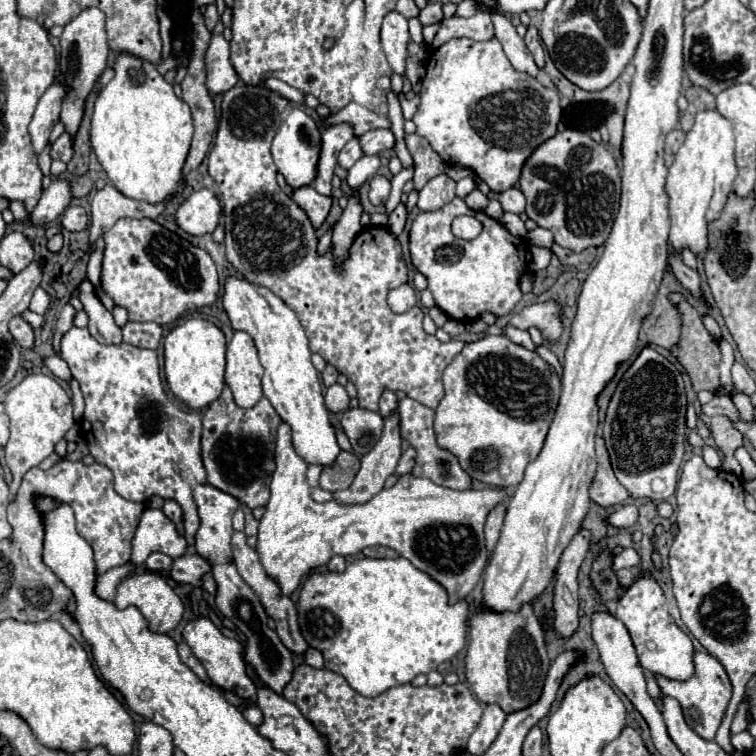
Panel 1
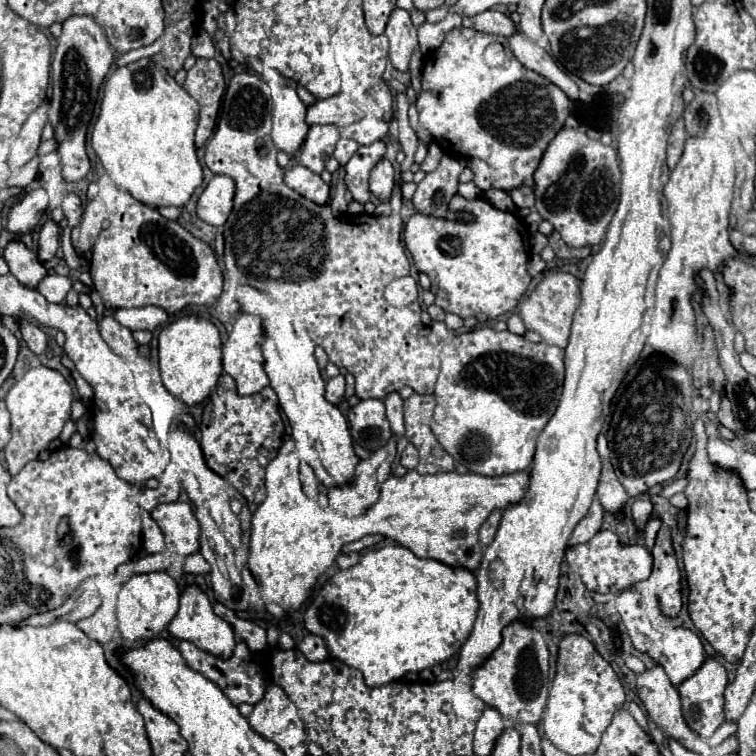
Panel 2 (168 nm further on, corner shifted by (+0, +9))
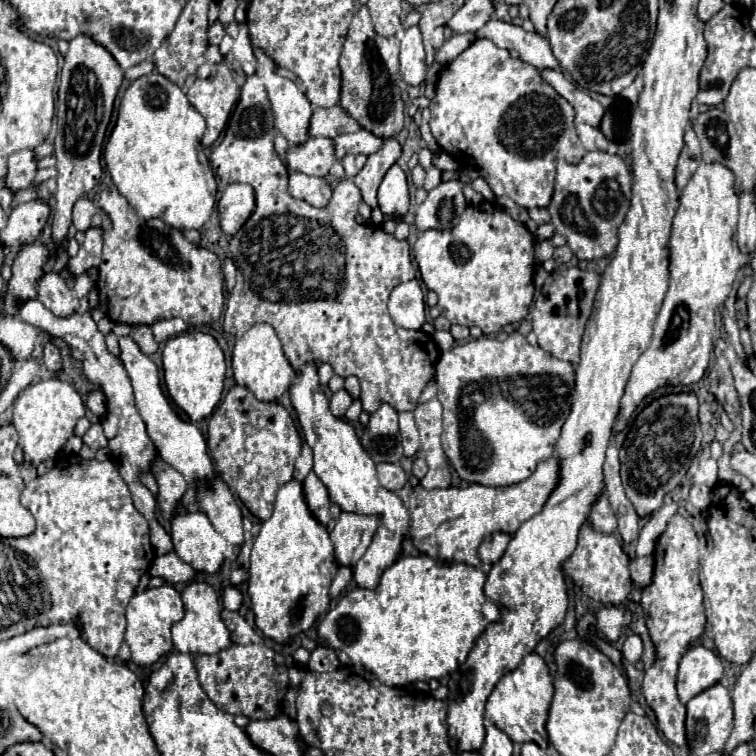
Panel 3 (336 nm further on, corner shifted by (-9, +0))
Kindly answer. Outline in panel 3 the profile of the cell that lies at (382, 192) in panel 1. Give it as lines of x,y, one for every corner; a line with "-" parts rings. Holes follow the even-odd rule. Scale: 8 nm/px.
398,164
386,172
378,188
378,206
386,216
404,216
408,212
408,182

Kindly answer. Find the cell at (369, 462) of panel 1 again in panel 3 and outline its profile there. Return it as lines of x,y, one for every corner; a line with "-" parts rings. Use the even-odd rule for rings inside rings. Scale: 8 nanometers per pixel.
342,512
330,532
330,538
334,542
336,562
354,566
370,546
372,536
376,534
380,524
382,518
378,514
370,516
370,514

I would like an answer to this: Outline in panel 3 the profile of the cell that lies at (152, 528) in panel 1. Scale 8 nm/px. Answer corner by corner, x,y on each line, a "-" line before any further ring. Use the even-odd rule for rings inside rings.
204,512
174,516
172,542
174,552
198,572
214,574
224,562
226,540
212,528

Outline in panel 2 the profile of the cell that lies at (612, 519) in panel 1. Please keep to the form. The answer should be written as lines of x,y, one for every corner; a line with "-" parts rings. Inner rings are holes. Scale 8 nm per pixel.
639,495
639,499
635,499
635,503
631,507
633,519
643,527
647,523
647,519
649,519
651,513
653,513
653,505
651,505
649,497
647,495

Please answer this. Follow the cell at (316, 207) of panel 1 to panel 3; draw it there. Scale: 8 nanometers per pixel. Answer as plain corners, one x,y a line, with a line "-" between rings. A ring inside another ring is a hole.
290,172
288,192
292,198
300,198
316,208
324,208
332,198
332,188
324,178
306,176
302,172

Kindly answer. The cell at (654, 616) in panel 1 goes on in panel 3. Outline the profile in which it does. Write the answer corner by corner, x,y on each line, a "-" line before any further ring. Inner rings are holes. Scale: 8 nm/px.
690,646
688,650
684,650
678,666
678,680
676,680
680,702
686,704
702,690
720,682
722,670
724,670
722,662
712,650
704,646

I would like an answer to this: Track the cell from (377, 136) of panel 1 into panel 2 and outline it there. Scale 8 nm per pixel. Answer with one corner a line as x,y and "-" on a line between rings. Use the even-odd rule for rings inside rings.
363,117
361,121
343,127
341,137
351,137
359,145
371,145
371,143
383,139
387,135
387,131
389,131
387,121
377,119
377,117

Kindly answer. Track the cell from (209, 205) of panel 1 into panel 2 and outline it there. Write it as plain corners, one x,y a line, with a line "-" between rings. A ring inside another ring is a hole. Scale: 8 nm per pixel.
213,175
197,199
197,215
209,225
223,225
233,207
235,185
227,175

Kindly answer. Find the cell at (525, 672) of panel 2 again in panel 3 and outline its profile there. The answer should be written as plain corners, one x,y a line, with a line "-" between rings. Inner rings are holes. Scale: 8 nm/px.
526,654
522,664
498,680
494,692
486,702
486,718
510,736
512,742
536,742
540,748
548,746
548,708
552,704
552,676
542,656

